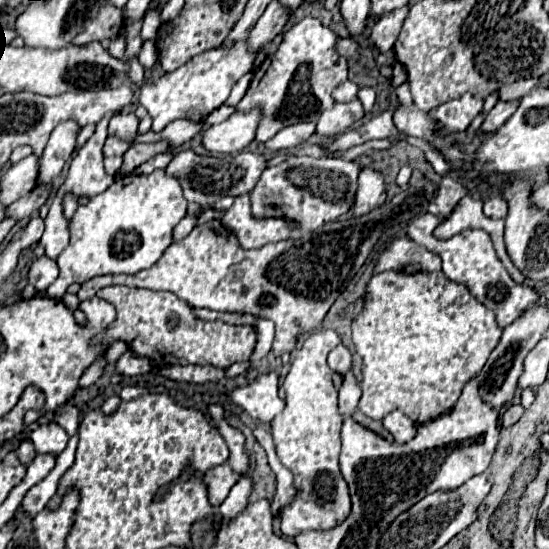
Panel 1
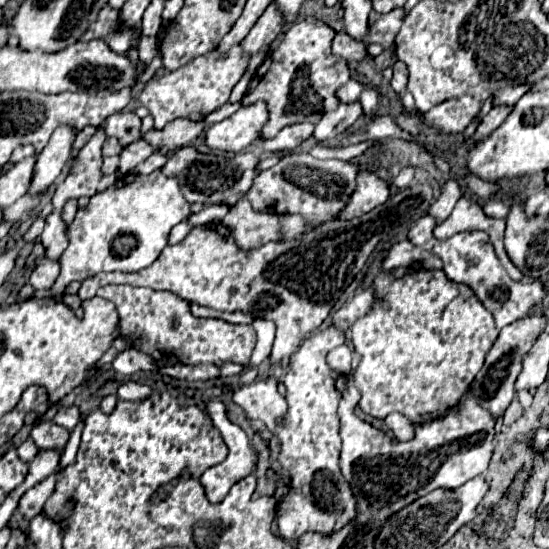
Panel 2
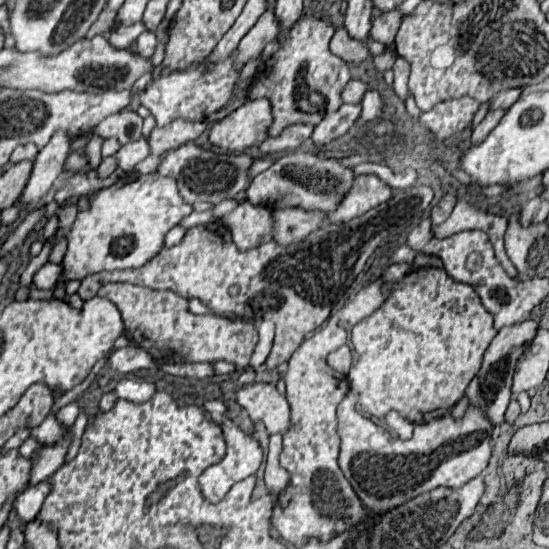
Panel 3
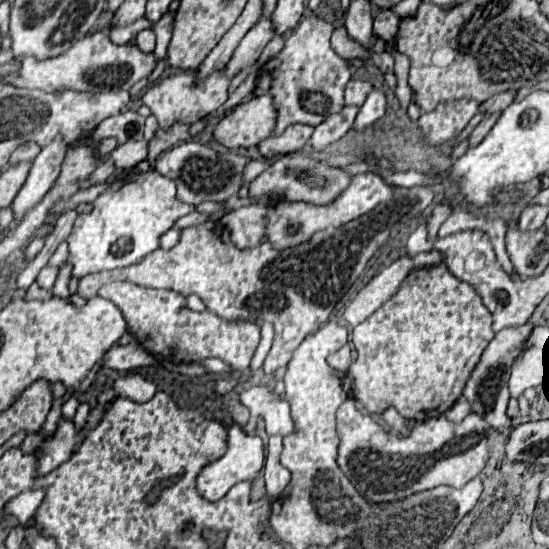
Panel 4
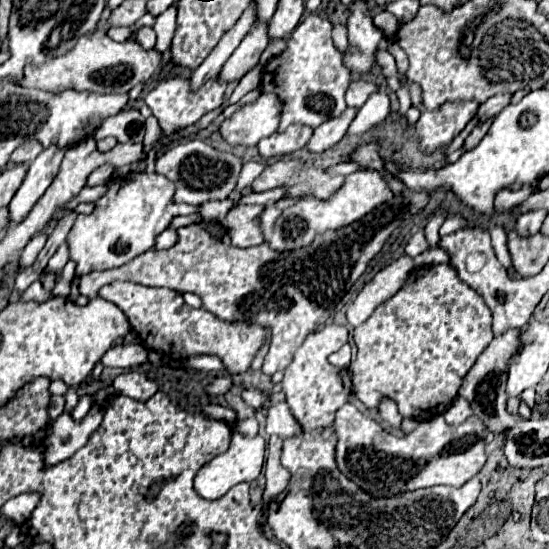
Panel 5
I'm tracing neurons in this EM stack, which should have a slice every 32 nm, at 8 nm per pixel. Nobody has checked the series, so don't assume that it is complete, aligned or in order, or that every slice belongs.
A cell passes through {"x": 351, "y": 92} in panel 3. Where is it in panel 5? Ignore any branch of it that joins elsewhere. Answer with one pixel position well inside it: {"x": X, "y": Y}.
{"x": 360, "y": 92}

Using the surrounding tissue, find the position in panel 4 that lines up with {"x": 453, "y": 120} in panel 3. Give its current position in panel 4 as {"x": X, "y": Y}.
{"x": 453, "y": 120}

